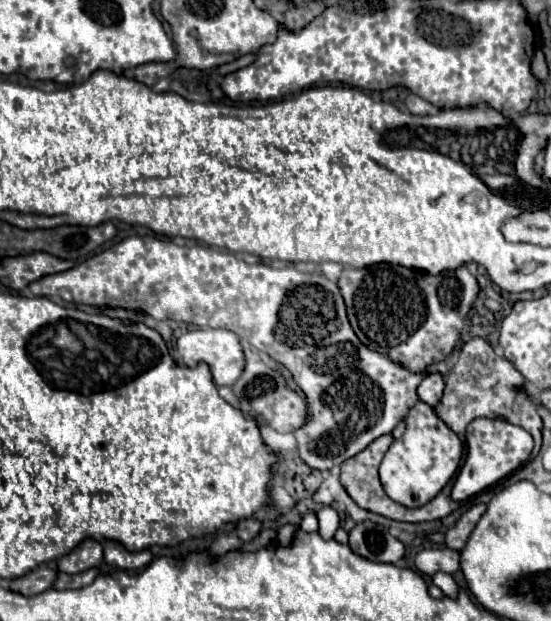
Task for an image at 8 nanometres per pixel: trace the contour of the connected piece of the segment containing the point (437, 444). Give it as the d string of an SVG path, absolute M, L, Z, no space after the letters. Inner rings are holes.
M418 402L406 418L404 434L392 442L380 464L380 482L384 486L384 492L406 508L424 506L456 474L462 458L462 448L464 446L460 438L436 416L436 412L424 402Z

